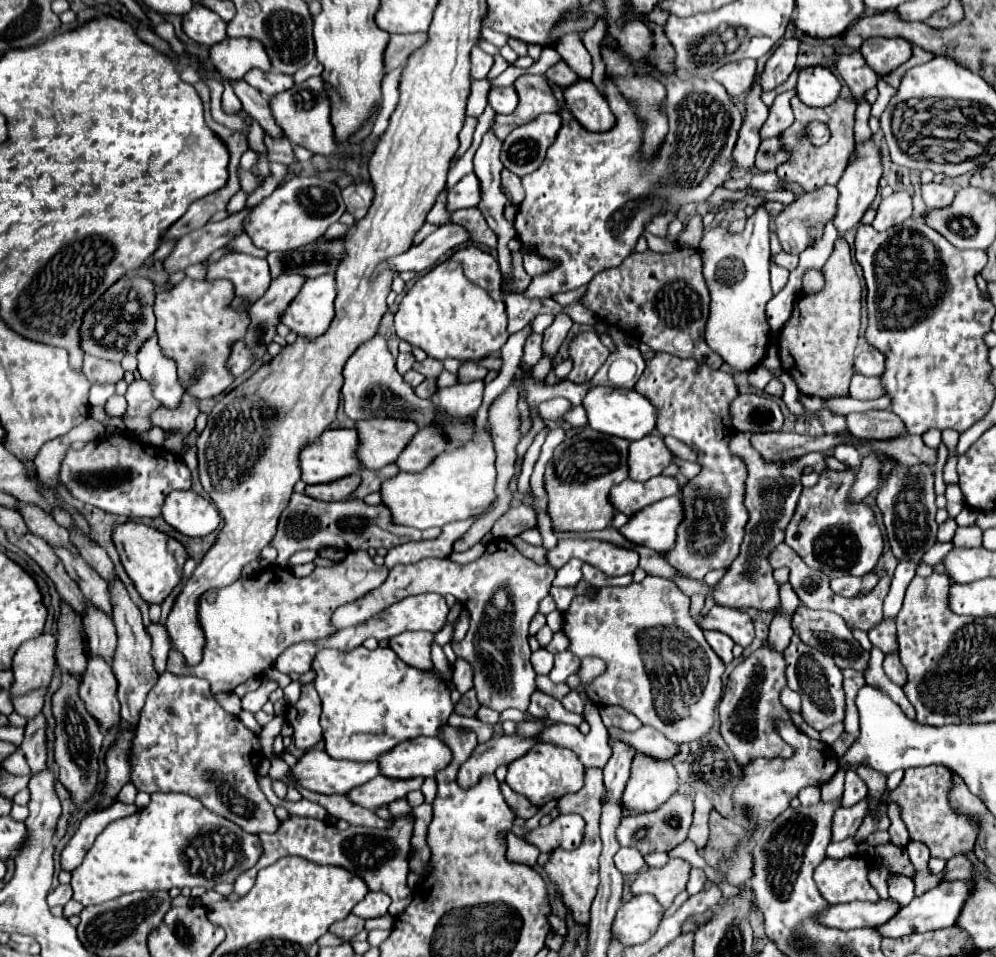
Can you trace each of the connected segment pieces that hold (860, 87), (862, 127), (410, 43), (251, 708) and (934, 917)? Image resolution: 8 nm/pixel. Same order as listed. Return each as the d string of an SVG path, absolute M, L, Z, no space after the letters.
M861 52L837 54L833 64L845 84L851 88L855 100L861 100L863 94L877 84L877 74L873 72L873 68L869 68Z
M861 102L857 104L857 114L855 114L855 143L861 144L865 140L871 138L871 130L869 130L869 110L871 104Z
M393 34L389 40L389 46L385 50L385 68L395 70L399 66L405 66L407 58L425 44L427 34Z
M263 680L261 686L255 690L255 692L247 692L243 698L241 698L241 706L243 710L255 714L261 710L261 706L269 700L269 694L277 688L277 682L271 682L271 680Z
M943 880L935 888L931 888L925 894L913 898L893 920L889 920L889 924L879 926L877 930L885 938L887 936L897 938L897 936L913 934L913 932L929 932L929 930L939 930L939 928L953 926L957 922L957 916L961 914L961 908L963 908L965 900L971 896L971 892L973 892L973 882L971 880Z

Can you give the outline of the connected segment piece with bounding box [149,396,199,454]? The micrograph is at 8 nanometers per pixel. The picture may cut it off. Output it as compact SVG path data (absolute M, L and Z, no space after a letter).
M183 396L183 400L179 402L179 406L177 406L177 408L167 410L167 408L159 406L153 414L149 414L149 418L151 418L153 426L161 426L163 430L173 430L173 436L165 442L165 448L167 448L169 452L183 454L183 452L185 452L185 448L183 448L181 440L183 440L183 436L185 436L185 434L189 434L189 432L195 428L195 418L197 418L197 414L199 414L199 402L197 402L197 400L193 400L193 396Z

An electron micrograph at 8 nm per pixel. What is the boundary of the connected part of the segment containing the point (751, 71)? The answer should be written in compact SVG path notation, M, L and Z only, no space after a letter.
M741 60L741 62L725 64L713 74L713 78L725 86L729 96L737 98L751 88L753 78L755 78L755 62L753 60Z

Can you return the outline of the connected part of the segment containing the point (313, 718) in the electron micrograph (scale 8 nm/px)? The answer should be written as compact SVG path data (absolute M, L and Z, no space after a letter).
M303 684L299 702L285 706L285 720L295 730L293 734L295 746L307 750L323 738L319 726L319 714L321 714L321 700L317 690L313 688L313 684Z

